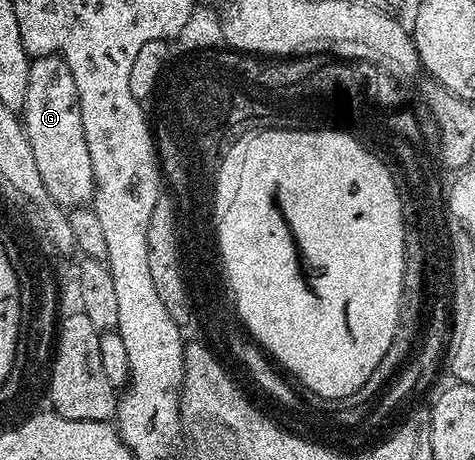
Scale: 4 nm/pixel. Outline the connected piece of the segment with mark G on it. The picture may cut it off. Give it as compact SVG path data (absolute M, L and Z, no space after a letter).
M37 57L32 61L22 124L30 151L34 151L34 163L38 163L42 183L48 181L48 145L52 145L54 177L62 177L62 185L78 185L78 199L82 199L82 207L87 206L96 191L94 167L90 161L90 147L86 145L86 131L82 131L78 87L74 87L74 75L70 75L70 67L63 57Z

